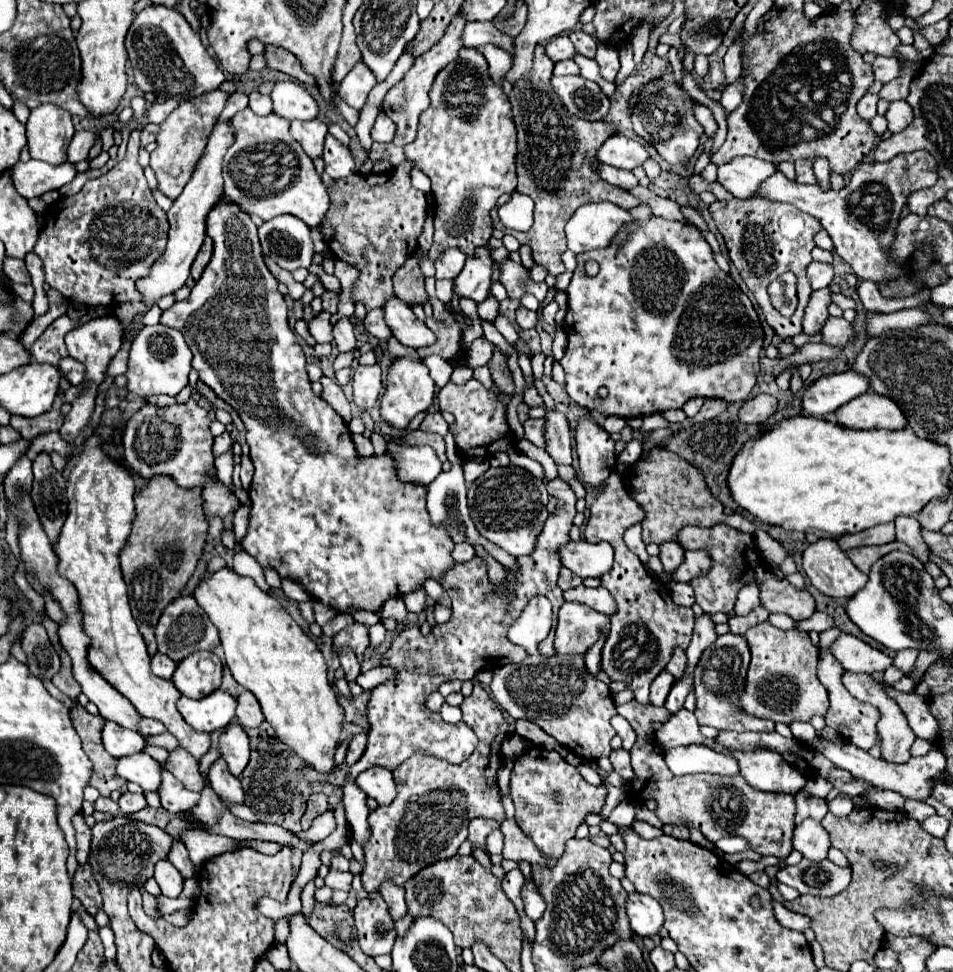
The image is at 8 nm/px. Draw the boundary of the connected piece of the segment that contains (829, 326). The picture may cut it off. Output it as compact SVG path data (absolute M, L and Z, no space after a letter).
M830 317L824 327L822 327L822 341L828 343L828 345L838 345L838 347L844 347L852 341L854 337L854 331L852 331L852 325L846 321L846 319L836 319L836 317Z

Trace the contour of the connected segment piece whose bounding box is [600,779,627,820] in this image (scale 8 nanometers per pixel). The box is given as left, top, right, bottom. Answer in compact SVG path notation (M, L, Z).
M603 779L603 782L606 783L606 787L608 787L608 795L600 817L605 820L621 801L627 797L627 794L624 794L624 791L612 786L607 780Z

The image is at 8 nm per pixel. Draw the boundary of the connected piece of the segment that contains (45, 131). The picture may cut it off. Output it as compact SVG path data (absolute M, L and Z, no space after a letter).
M44 103L30 111L26 123L28 147L30 155L48 163L66 161L66 147L74 135L72 115L62 111L62 107L54 107L54 103Z

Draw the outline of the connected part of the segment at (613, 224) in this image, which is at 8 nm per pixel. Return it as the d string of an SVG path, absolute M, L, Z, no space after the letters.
M586 203L566 223L568 249L578 253L606 247L632 217L614 203Z

